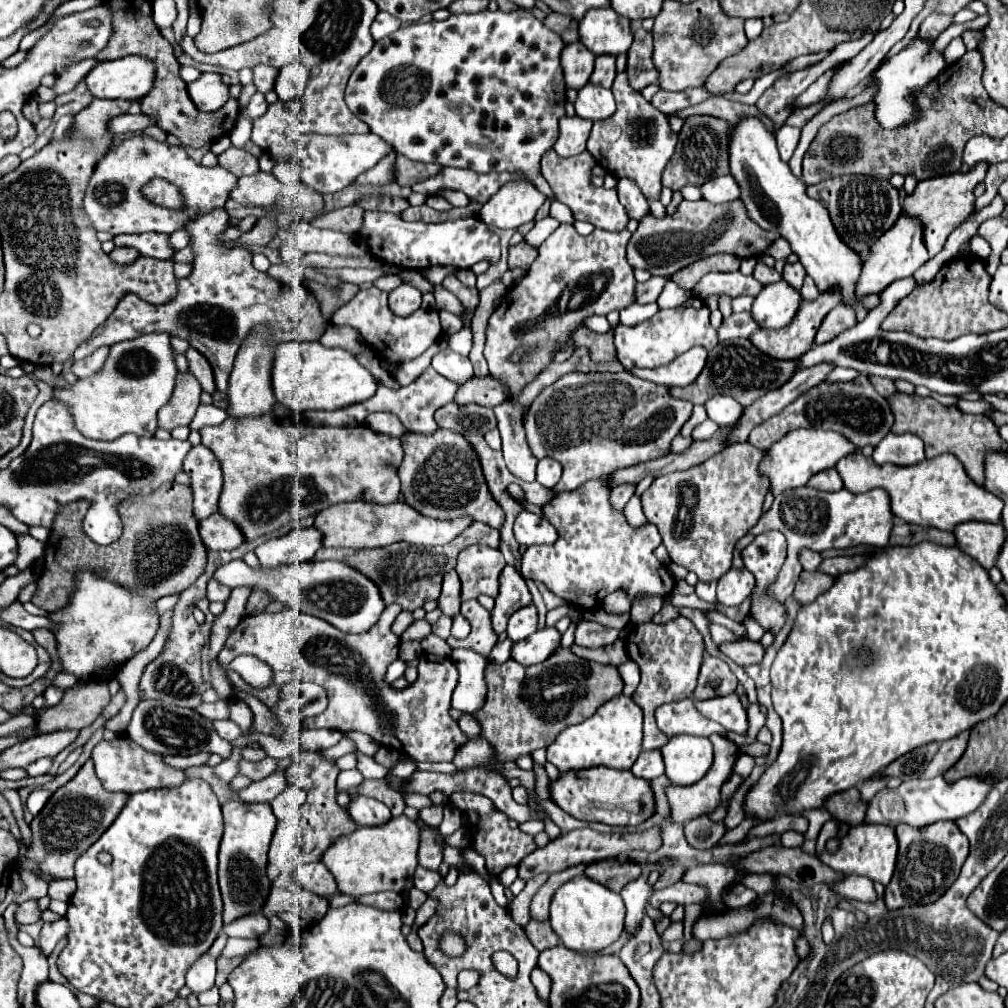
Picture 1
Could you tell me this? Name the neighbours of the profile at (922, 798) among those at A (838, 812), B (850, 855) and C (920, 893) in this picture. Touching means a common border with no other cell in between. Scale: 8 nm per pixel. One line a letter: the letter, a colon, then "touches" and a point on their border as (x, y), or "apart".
A: touches (864, 813)
B: touches (879, 823)
C: touches (924, 826)

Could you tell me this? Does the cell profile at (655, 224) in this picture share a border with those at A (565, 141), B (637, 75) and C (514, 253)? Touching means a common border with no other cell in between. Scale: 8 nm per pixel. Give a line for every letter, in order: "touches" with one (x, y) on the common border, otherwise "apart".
A: apart
B: apart
C: apart

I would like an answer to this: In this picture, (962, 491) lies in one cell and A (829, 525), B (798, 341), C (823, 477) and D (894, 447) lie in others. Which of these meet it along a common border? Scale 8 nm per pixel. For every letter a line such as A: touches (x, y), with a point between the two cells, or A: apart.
A: touches (870, 490)
B: apart
C: touches (839, 476)
D: touches (894, 464)

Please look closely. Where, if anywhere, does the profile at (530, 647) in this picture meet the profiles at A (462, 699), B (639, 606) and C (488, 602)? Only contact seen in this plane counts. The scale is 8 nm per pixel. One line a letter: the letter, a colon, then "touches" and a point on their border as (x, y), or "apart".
A: apart
B: apart
C: apart

